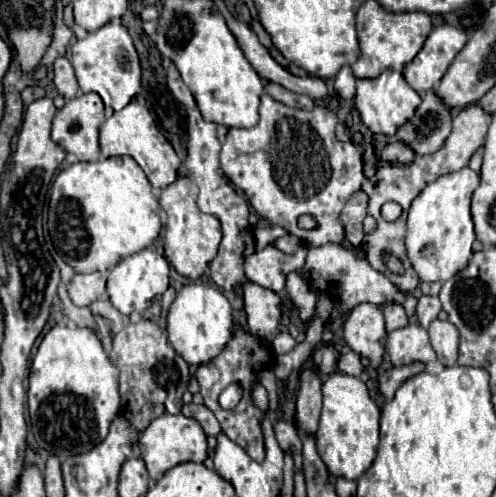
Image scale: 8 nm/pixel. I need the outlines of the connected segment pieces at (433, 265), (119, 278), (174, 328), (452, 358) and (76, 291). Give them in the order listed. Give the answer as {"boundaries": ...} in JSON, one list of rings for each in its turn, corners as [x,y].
{"boundaries":[[[[466,166],[458,172],[440,176],[414,198],[408,210],[406,248],[408,248],[408,260],[412,262],[422,282],[446,282],[468,266],[474,242],[470,198],[478,184],[480,176]]],[[[152,248],[122,258],[108,276],[108,296],[112,306],[122,314],[130,314],[134,310],[142,314],[156,296],[162,296],[166,292],[168,272],[170,272],[170,264],[166,262],[166,258]]],[[[208,283],[186,284],[178,292],[168,312],[168,340],[172,342],[174,350],[194,366],[210,362],[224,350],[226,342],[232,338],[232,326],[232,306],[224,290]]],[[[434,320],[428,328],[430,344],[442,366],[454,366],[458,360],[458,330],[448,320]]],[[[100,272],[76,274],[68,284],[68,294],[76,306],[90,306],[102,294],[102,286],[104,278]]]]}

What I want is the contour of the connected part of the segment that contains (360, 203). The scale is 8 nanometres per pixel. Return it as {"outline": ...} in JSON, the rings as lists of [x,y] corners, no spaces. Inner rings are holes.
{"outline":[[[358,190],[356,194],[350,196],[350,200],[346,202],[342,214],[340,214],[340,222],[344,226],[346,238],[350,244],[360,244],[364,238],[364,230],[362,230],[362,220],[366,218],[366,206],[368,206],[368,196]]]}

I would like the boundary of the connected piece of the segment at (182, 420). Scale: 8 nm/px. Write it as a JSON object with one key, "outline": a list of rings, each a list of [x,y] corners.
{"outline":[[[162,414],[158,418],[154,418],[150,422],[150,426],[142,432],[138,448],[140,448],[140,456],[146,462],[148,474],[154,480],[160,480],[164,476],[164,472],[168,472],[172,466],[182,464],[182,462],[190,462],[194,458],[194,446],[198,442],[198,462],[204,462],[208,452],[206,452],[206,434],[202,430],[202,426],[194,420],[194,418],[186,418],[184,414]]]}

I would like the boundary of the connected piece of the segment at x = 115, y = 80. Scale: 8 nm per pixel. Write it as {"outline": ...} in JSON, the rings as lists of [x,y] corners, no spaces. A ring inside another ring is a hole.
{"outline":[[[118,20],[108,22],[100,30],[88,34],[84,40],[78,40],[72,46],[70,62],[76,70],[80,90],[84,94],[99,94],[107,116],[122,110],[140,92],[140,60],[128,30]]]}

